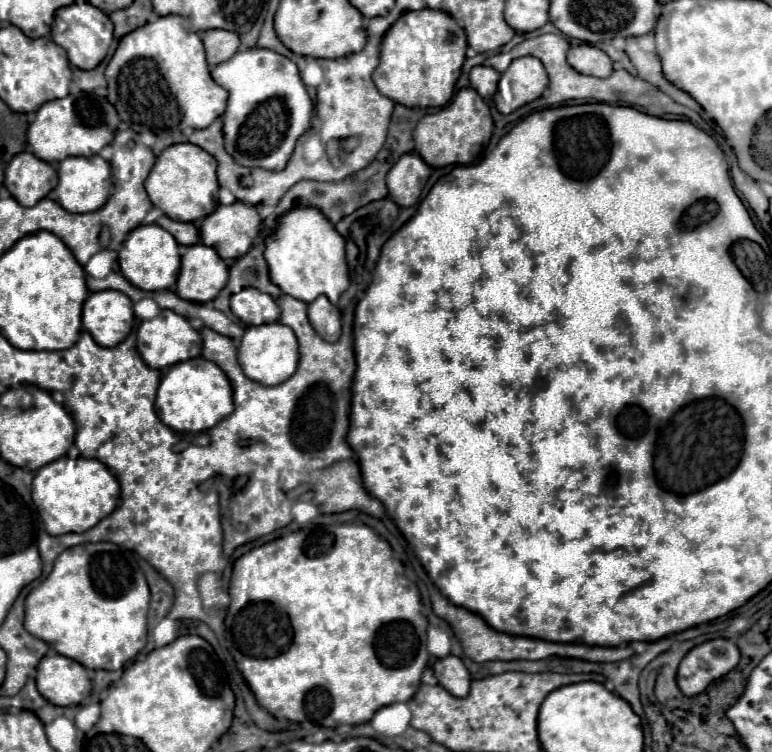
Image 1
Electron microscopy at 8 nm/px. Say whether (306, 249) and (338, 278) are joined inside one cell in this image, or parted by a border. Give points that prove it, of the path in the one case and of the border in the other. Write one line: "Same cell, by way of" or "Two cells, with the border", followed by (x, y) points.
Same cell, by way of (332, 268)

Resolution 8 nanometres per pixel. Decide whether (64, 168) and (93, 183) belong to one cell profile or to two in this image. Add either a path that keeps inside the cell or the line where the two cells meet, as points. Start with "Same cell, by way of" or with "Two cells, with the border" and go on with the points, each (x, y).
Same cell, by way of (76, 162), (95, 179)

